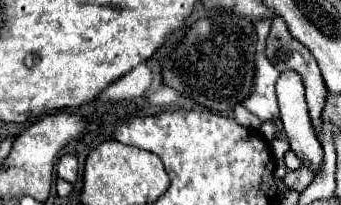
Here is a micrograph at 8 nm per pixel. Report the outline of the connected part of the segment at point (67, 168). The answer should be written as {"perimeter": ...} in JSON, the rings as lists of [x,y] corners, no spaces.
{"perimeter":[[[64,153],[58,161],[58,177],[74,183],[78,177],[78,161],[74,157],[74,153]]]}

